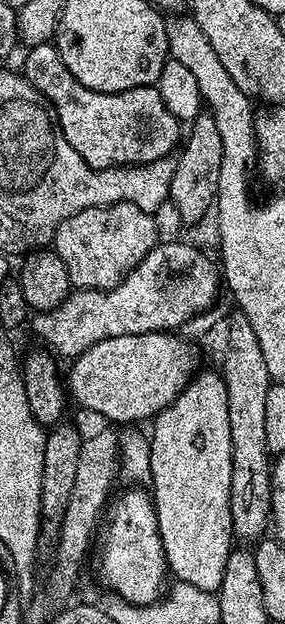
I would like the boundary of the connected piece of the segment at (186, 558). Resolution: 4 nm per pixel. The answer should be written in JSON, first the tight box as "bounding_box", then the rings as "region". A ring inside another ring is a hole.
{"bounding_box":[148,372,234,594],"region":[[[197,372],[190,384],[186,386],[162,412],[157,413],[151,422],[152,433],[148,450],[150,451],[150,496],[152,502],[156,504],[156,514],[158,515],[158,531],[162,535],[162,547],[166,555],[169,574],[176,581],[186,583],[190,587],[198,587],[198,591],[206,591],[215,594],[222,583],[222,571],[226,571],[226,559],[232,554],[234,548],[234,534],[232,532],[232,516],[230,515],[230,471],[232,470],[232,444],[230,443],[230,407],[226,399],[226,383],[219,372],[204,373]]]}

